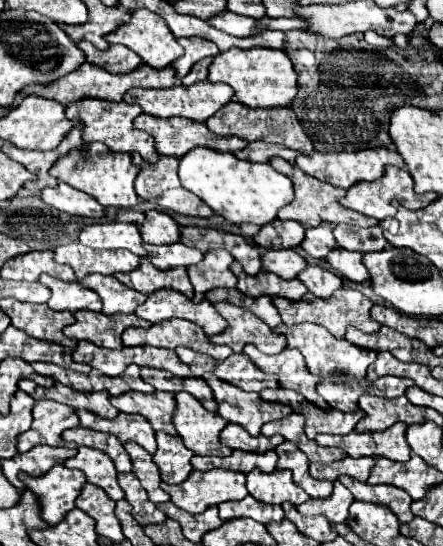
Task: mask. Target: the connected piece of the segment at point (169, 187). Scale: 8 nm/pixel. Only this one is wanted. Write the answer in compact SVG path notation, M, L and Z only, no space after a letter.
M133 154L133 162L141 166L141 172L135 180L135 192L139 198L161 206L163 210L179 212L185 216L203 216L211 218L215 212L205 206L199 198L193 198L177 178L179 160L171 156L161 156L159 162L151 164L139 154Z

